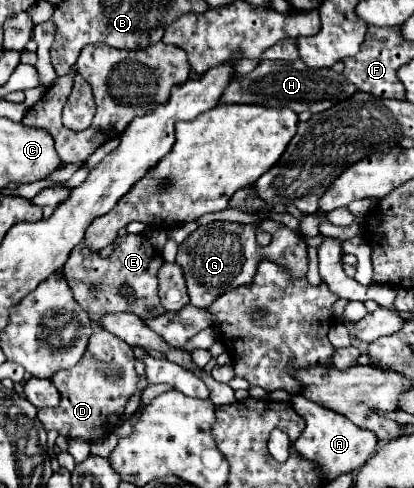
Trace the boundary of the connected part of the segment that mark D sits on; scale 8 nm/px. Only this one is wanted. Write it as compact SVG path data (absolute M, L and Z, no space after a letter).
M97 329L89 337L89 347L81 357L81 363L53 375L51 381L61 393L61 403L57 407L39 409L37 419L47 431L55 429L67 439L101 439L111 431L111 415L123 415L129 397L137 391L139 377L133 363L133 349L123 339Z

